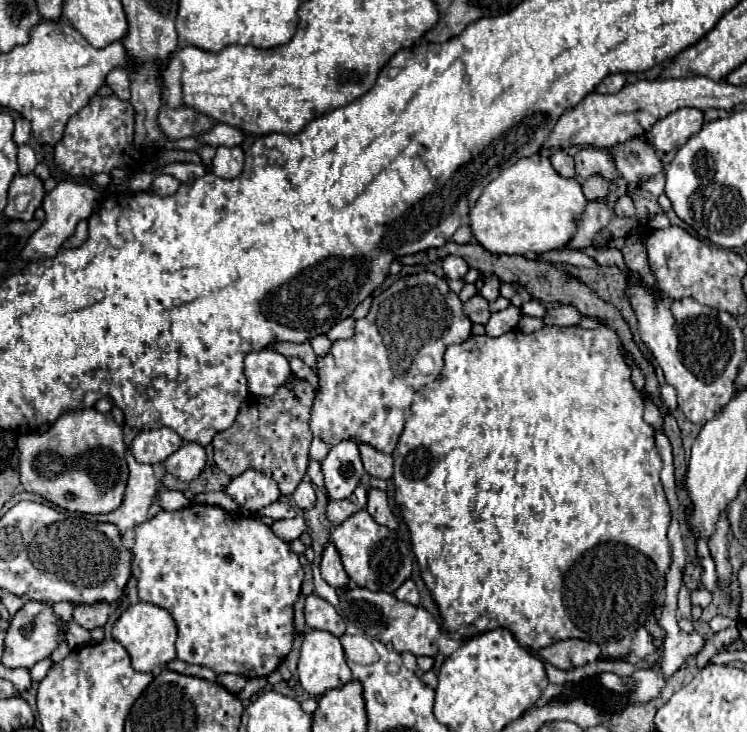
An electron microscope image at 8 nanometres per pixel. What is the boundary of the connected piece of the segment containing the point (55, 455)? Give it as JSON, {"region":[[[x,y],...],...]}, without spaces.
{"region":[[[84,408],[84,410],[68,410],[64,412],[48,432],[44,434],[28,434],[18,440],[20,450],[20,482],[26,492],[40,494],[48,502],[74,512],[84,514],[106,514],[116,510],[122,504],[126,480],[128,480],[128,466],[124,462],[124,440],[122,440],[122,428],[114,422],[112,414],[98,412],[96,408]]]}

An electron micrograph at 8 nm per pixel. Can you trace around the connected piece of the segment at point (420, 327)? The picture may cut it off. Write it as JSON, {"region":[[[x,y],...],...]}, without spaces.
{"region":[[[422,272],[420,276],[396,280],[388,290],[372,300],[368,316],[356,320],[354,336],[334,342],[332,352],[324,358],[318,358],[320,392],[310,412],[312,434],[316,438],[322,438],[326,444],[338,444],[340,440],[356,438],[360,444],[366,442],[376,450],[390,454],[400,440],[406,418],[410,416],[414,392],[428,382],[428,376],[418,370],[420,356],[444,356],[448,346],[470,338],[470,328],[472,322],[464,314],[458,294],[448,288],[448,282],[444,278],[432,272]]]}

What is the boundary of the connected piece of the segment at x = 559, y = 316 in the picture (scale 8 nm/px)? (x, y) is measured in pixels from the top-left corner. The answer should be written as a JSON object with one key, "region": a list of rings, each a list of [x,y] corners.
{"region":[[[556,306],[556,308],[550,308],[546,314],[544,314],[544,324],[548,326],[576,326],[580,322],[580,312],[572,306]]]}

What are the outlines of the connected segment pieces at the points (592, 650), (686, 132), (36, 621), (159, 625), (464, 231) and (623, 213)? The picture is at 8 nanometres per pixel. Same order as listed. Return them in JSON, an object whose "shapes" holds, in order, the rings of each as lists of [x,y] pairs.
{"shapes":[[[[562,640],[542,648],[540,656],[560,670],[574,670],[596,662],[600,658],[600,646],[586,640]]],[[[680,108],[666,118],[658,120],[644,136],[654,144],[658,152],[672,152],[686,144],[704,124],[704,112],[698,108]]],[[[26,602],[10,620],[10,626],[6,630],[6,638],[4,638],[4,654],[2,654],[2,664],[6,668],[30,668],[36,662],[48,658],[52,654],[52,650],[58,646],[58,642],[62,640],[62,630],[56,624],[54,612],[52,608],[48,608],[42,602]]],[[[138,602],[128,606],[120,618],[116,620],[112,628],[112,636],[118,644],[126,648],[132,660],[132,668],[138,672],[152,672],[156,668],[166,666],[170,660],[176,658],[176,622],[174,618],[160,606],[148,604],[148,602]]],[[[466,222],[466,224],[462,224],[462,226],[454,232],[452,240],[454,240],[456,244],[468,244],[468,242],[472,242],[472,240],[474,240],[474,236],[472,236],[470,224],[468,224],[468,222]]],[[[622,196],[622,198],[616,202],[614,212],[616,212],[616,216],[620,216],[620,218],[630,218],[630,216],[634,216],[632,198],[630,198],[630,196]]]]}

